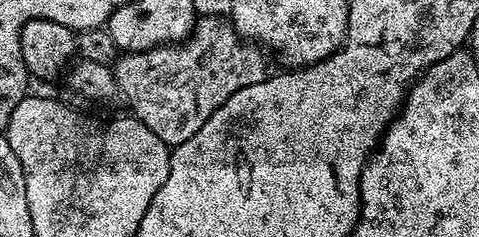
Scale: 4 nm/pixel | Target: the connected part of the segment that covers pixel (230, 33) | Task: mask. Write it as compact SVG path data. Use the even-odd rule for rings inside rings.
M200 16L191 36L174 45L158 45L155 49L146 49L144 53L123 53L113 65L115 89L127 96L130 116L145 123L145 127L149 127L157 139L174 147L185 143L185 139L193 139L201 123L205 123L205 119L209 119L209 115L213 115L213 111L217 111L217 107L221 107L229 95L241 91L241 87L267 80L269 70L263 56L264 50L240 37L230 20Z

